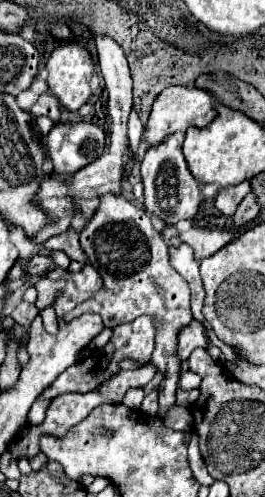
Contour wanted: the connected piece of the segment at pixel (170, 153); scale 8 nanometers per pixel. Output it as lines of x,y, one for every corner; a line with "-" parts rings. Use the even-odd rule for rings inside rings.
171,135
161,145
151,147
141,163
145,209
165,225
175,225
181,219
193,219
201,205
201,183
195,181
195,177
187,169
185,157
181,153
181,143
183,141
179,139
179,135

